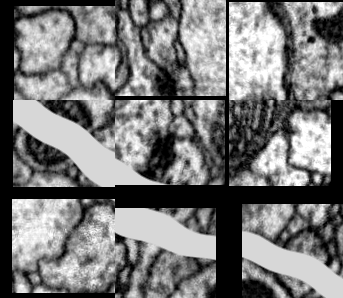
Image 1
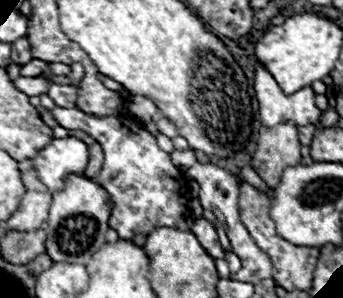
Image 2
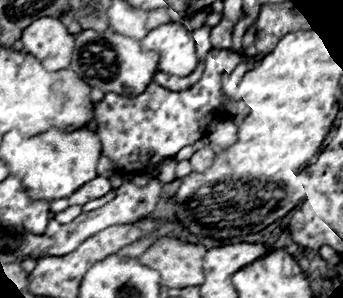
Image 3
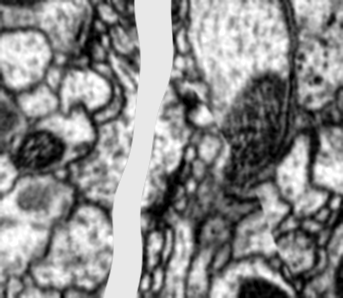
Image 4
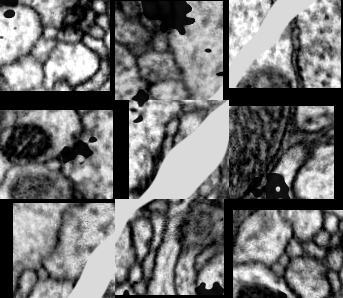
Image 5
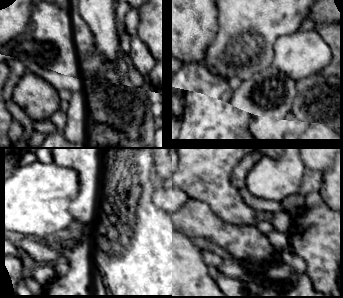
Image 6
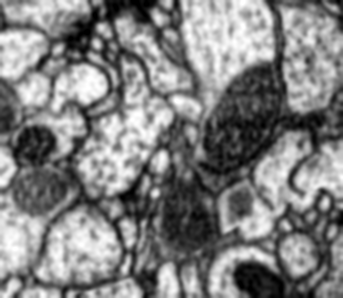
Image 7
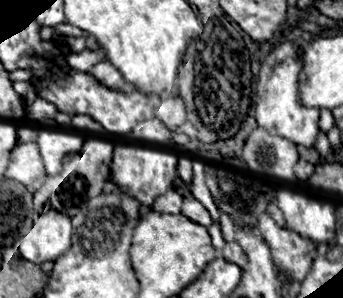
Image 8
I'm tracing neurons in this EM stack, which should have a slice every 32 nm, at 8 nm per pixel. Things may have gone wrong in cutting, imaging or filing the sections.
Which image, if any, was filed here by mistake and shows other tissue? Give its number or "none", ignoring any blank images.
none

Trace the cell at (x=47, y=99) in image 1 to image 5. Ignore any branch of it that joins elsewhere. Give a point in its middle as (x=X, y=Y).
(x=26, y=75)

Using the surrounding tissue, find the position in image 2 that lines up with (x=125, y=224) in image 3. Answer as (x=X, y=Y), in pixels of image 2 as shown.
(x=239, y=201)

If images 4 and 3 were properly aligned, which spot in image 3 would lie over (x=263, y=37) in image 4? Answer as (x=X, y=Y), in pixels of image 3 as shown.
(x=299, y=133)

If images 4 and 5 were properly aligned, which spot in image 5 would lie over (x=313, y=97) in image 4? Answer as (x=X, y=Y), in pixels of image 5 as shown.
(x=313, y=120)

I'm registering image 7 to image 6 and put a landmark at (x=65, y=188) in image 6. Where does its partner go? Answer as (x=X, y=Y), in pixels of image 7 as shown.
(x=306, y=171)

